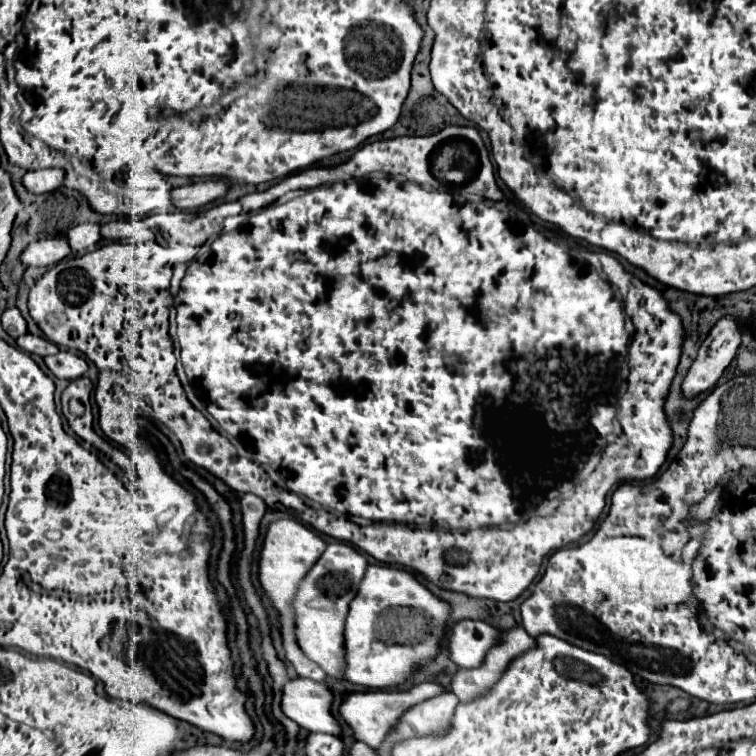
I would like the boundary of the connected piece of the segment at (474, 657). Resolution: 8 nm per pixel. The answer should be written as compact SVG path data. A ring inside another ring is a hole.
M460 620L448 630L444 648L450 660L460 668L476 668L482 664L486 652L498 642L498 630L486 622Z

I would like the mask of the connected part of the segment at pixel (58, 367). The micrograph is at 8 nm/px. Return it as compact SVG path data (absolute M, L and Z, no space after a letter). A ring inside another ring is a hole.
M60 350L54 356L46 356L44 364L56 378L66 378L66 380L76 380L76 378L84 376L84 372L88 370L86 360L68 350Z

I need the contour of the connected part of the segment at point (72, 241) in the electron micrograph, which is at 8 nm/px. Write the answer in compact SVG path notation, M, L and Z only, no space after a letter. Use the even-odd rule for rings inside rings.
M78 224L66 234L68 246L74 254L84 254L100 242L100 226L98 224Z

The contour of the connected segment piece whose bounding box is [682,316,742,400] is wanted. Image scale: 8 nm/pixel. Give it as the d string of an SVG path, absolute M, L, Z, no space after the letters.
M724 316L700 346L698 358L682 382L682 396L686 400L708 392L716 386L722 372L728 368L740 346L740 326L734 316Z

